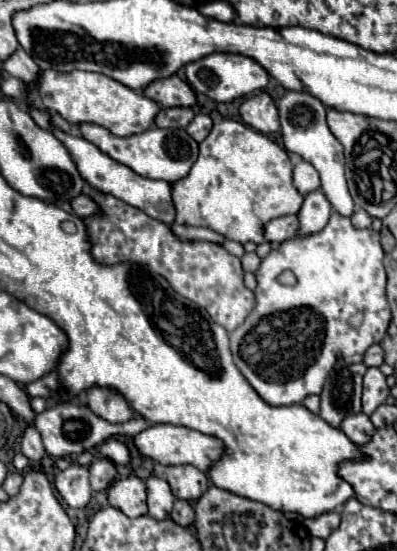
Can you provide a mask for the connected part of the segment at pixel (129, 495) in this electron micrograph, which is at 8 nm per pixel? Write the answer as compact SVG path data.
M137 476L121 478L109 488L109 504L113 508L119 508L129 518L147 514L145 498L147 498L145 482Z

